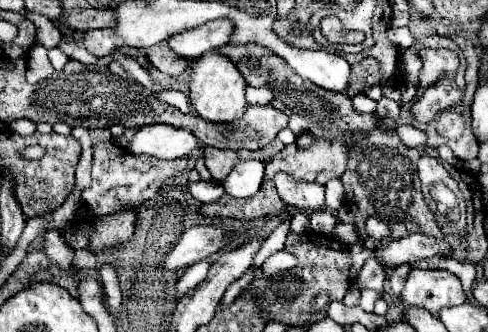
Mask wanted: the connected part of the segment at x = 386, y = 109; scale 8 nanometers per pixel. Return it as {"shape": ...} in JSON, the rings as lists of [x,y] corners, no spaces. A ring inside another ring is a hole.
{"shape":[[[381,97],[377,101],[377,115],[381,119],[399,119],[401,117],[401,107],[399,107],[399,103],[395,103],[387,97]]]}

